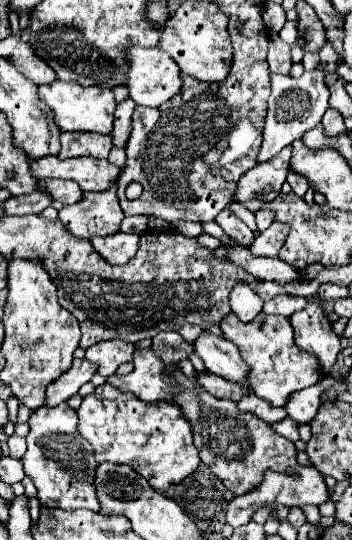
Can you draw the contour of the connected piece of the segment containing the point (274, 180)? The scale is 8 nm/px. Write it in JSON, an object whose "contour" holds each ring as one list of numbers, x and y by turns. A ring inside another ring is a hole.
{"contour":[[291,146,283,148,279,156,273,156,267,164,257,164,251,168,237,184,233,192,233,202,245,206,249,212,257,212,263,204,275,200,281,192,281,186,289,174,287,160,291,158]]}

